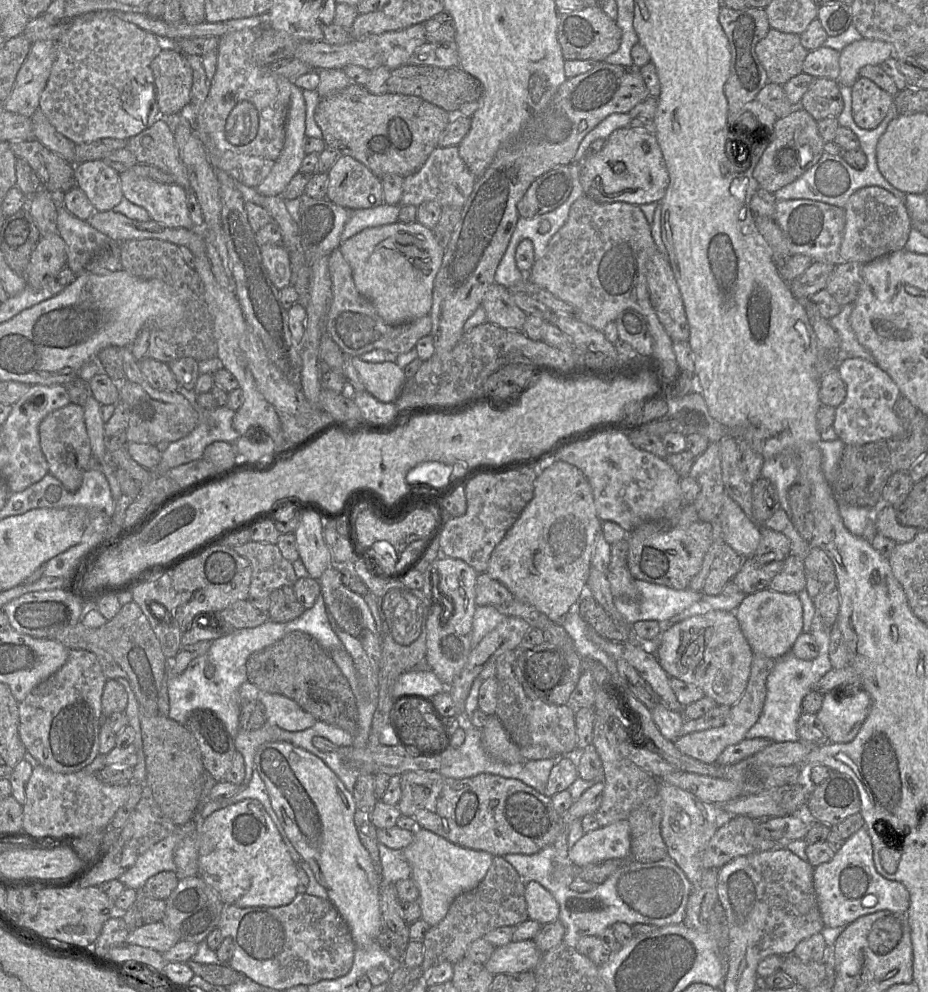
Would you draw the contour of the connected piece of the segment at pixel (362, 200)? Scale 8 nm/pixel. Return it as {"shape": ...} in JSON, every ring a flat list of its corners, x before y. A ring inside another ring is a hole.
{"shape":[[340,155,327,175,326,199,336,205,356,210,384,203,380,178,351,156]]}

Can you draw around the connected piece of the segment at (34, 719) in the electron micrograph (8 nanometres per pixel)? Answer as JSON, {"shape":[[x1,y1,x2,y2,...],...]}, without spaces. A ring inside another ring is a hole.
{"shape":[[71,649,65,664,18,704,19,737,39,764,53,772,69,774,81,771,100,754,100,717,106,682,94,653]]}

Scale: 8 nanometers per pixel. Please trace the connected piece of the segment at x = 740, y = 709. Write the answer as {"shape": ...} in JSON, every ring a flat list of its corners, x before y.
{"shape":[[754,654,747,687,739,701,731,707,723,725,705,731,693,732,684,737,678,738,674,742,677,749,681,753,705,764,713,764,716,763,719,755,727,747,743,741,747,732,757,722,762,712,767,693,766,680,776,664,776,661,777,659]]}

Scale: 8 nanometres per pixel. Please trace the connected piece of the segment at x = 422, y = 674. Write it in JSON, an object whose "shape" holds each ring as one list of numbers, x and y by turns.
{"shape":[[411,669,403,673,395,682,392,698,399,699,404,694,422,694,433,697,447,691,447,687,429,669]]}

